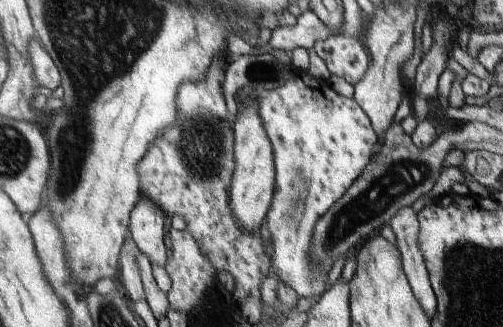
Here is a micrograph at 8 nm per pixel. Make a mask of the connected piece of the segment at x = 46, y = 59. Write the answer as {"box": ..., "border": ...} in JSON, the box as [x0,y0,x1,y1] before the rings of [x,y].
{"box":[28,36,61,90],"border":[[[36,36],[30,41],[28,50],[37,83],[52,90],[60,86],[61,73],[53,58],[50,58],[49,51],[41,45]]]}

